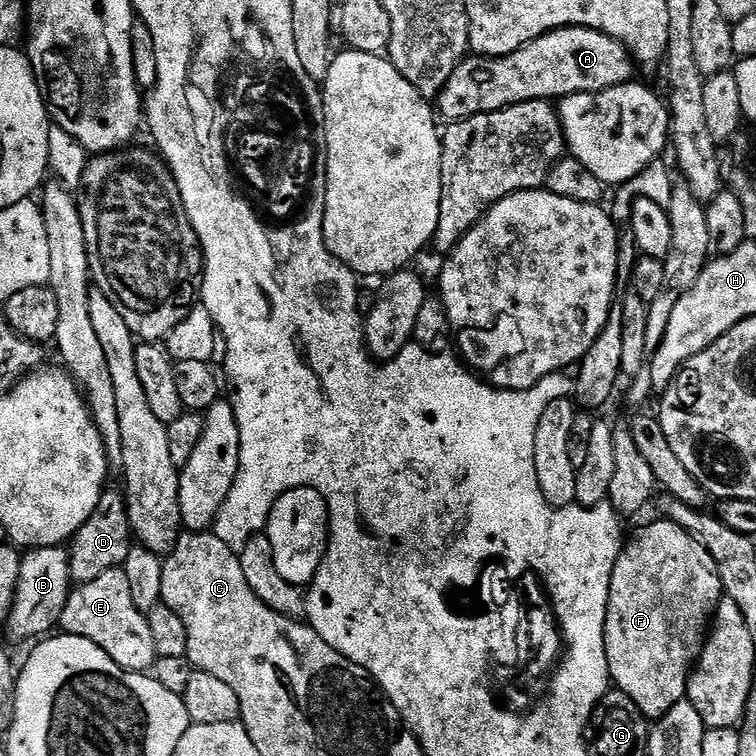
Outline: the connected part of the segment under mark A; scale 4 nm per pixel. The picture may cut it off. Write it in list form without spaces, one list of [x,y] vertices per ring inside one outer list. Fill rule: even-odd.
[[[553,28],[536,40],[523,44],[505,56],[469,55],[461,60],[460,65],[450,74],[446,86],[438,97],[438,112],[445,121],[455,122],[477,116],[483,112],[497,112],[527,100],[551,100],[583,92],[604,92],[619,84],[627,84],[633,79],[634,61],[628,47],[605,32],[593,28]]]

